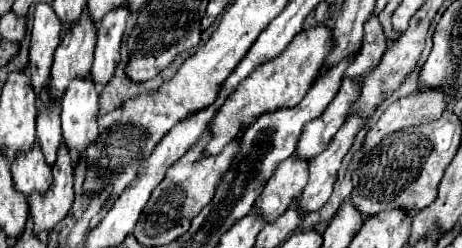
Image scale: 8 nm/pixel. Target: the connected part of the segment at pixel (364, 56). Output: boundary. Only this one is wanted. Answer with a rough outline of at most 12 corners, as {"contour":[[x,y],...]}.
{"contour":[[377,16],[365,22],[361,50],[347,68],[359,78],[379,64],[385,50],[383,26]]}

